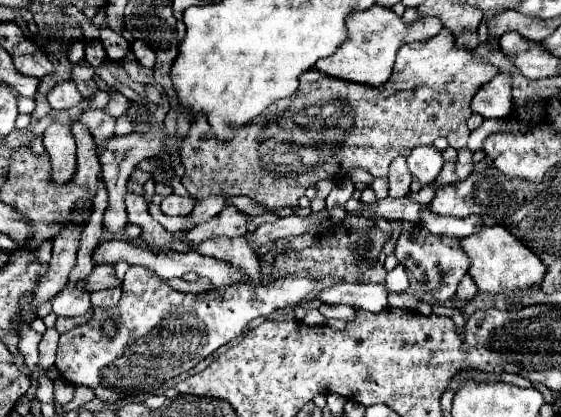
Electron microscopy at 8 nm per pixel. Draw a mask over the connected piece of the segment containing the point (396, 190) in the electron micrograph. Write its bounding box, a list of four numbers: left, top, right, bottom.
[388,157,412,197]

